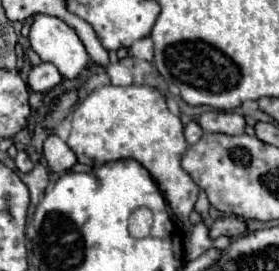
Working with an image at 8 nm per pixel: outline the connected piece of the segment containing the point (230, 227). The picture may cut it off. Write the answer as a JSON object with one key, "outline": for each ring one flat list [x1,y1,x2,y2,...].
{"outline":[[225,216,225,218,219,218,213,222,211,230,209,230,209,238,215,240,219,236,229,236,229,238,237,238,237,236,243,236,245,232,245,224,235,218,235,216]]}

